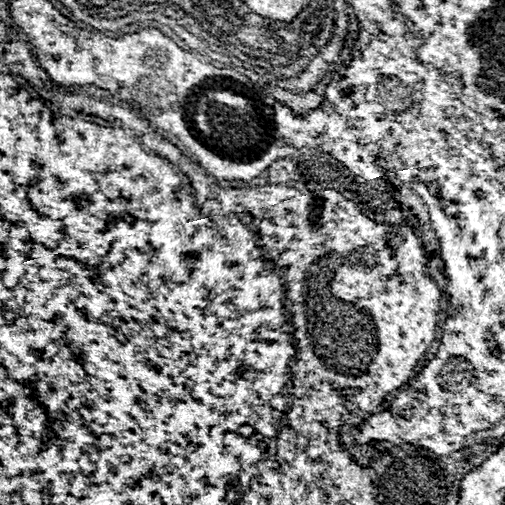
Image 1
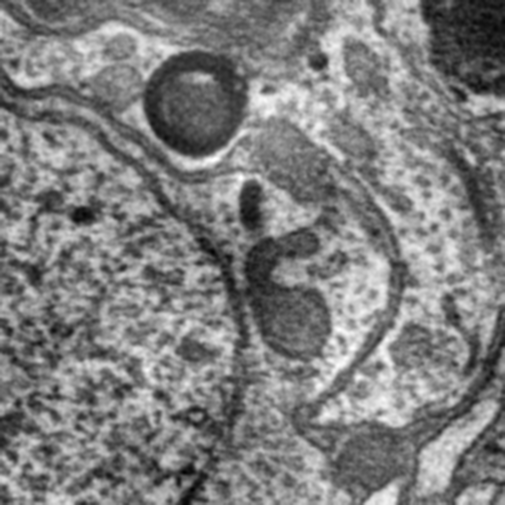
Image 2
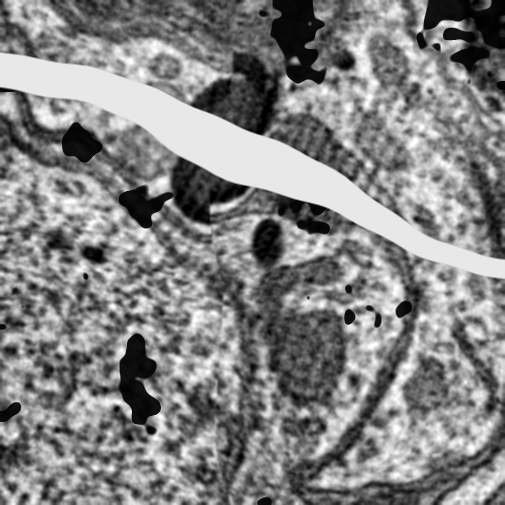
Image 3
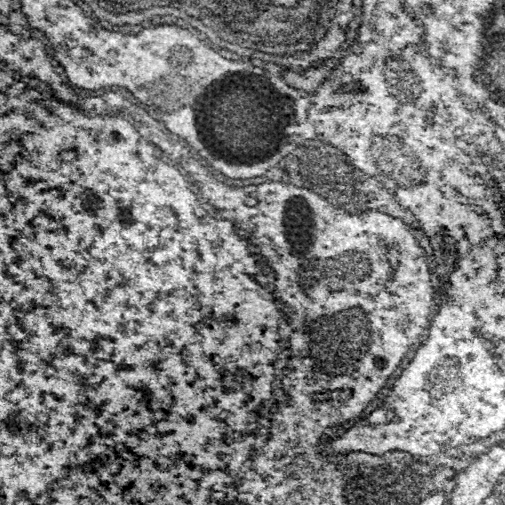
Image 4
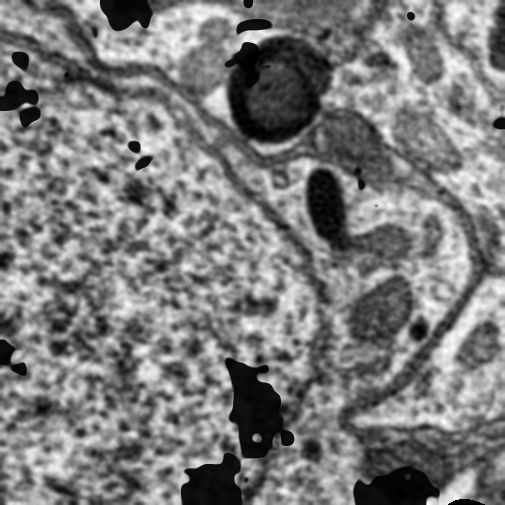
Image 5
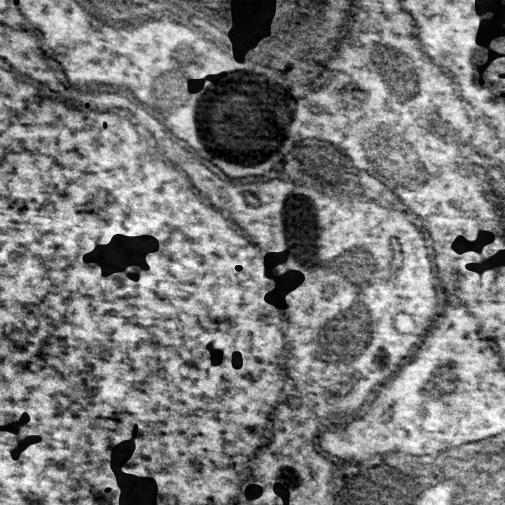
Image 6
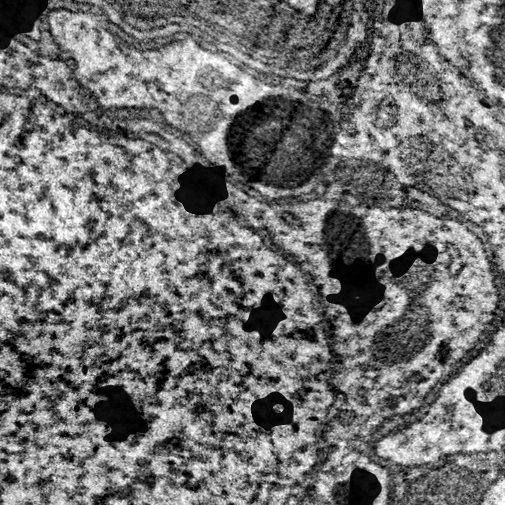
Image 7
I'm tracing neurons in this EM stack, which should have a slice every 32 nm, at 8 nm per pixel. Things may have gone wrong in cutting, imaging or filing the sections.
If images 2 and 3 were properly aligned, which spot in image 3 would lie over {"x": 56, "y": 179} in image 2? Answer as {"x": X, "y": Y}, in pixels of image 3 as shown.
{"x": 66, "y": 221}

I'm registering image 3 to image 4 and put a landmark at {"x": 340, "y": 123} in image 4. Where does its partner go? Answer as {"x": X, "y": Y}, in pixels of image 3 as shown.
{"x": 324, "y": 96}

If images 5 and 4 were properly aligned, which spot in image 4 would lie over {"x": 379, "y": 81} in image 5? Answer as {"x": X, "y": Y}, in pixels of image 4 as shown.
{"x": 349, "y": 108}

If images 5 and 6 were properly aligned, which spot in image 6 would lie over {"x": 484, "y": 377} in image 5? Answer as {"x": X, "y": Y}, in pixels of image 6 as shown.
{"x": 449, "y": 407}

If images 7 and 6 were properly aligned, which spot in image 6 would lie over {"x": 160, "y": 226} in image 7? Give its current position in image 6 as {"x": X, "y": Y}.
{"x": 123, "y": 199}

